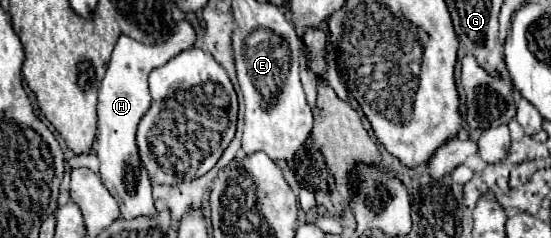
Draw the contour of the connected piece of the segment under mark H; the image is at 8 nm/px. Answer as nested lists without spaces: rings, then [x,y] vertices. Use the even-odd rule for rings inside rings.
[[[187,19],[177,21],[169,37],[159,45],[147,45],[127,35],[121,35],[107,63],[107,73],[99,87],[97,139],[93,145],[93,153],[97,153],[99,163],[101,163],[101,179],[105,187],[109,189],[109,193],[119,201],[121,217],[125,219],[155,215],[153,197],[151,197],[151,181],[139,159],[139,151],[135,145],[137,123],[141,121],[141,117],[151,105],[151,95],[147,89],[147,75],[155,67],[165,65],[177,53],[193,47],[195,39],[197,39],[195,27]]]

